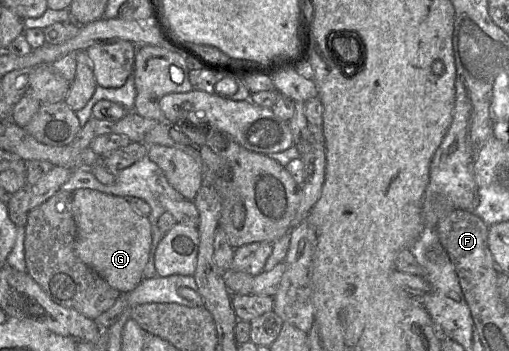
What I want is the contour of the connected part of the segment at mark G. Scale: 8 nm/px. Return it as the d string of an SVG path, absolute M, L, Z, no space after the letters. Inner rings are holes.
M92 189L74 190L71 210L77 227L77 257L122 294L135 289L143 279L152 246L148 216L140 214L125 197Z

